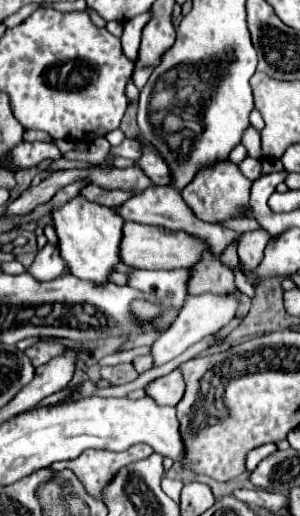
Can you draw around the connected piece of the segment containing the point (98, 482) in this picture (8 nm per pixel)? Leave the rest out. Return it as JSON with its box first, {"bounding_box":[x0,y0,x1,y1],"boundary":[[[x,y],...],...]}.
{"bounding_box":[50,444,154,500],"boundary":[[[134,444],[124,452],[108,452],[108,450],[86,450],[76,460],[52,464],[50,470],[72,470],[78,480],[84,484],[88,494],[96,500],[104,500],[104,488],[112,484],[120,468],[144,460],[154,450],[146,444]]]}

